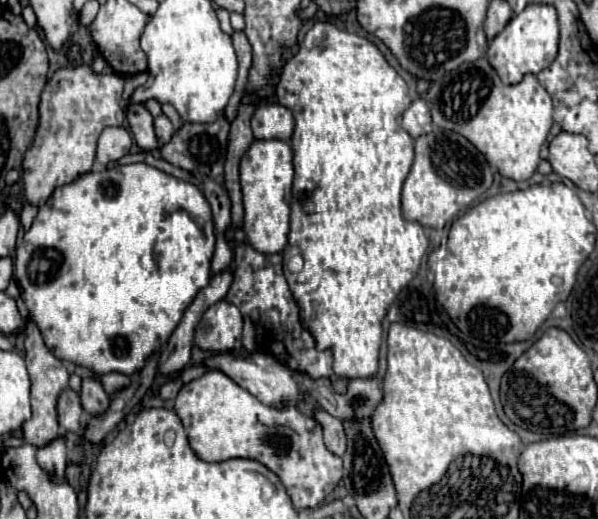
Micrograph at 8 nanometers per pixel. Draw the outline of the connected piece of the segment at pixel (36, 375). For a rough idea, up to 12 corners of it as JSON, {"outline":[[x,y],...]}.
{"outline":[[22,298],[32,418],[24,440],[58,436],[56,398],[68,386],[62,360],[42,342]]}

